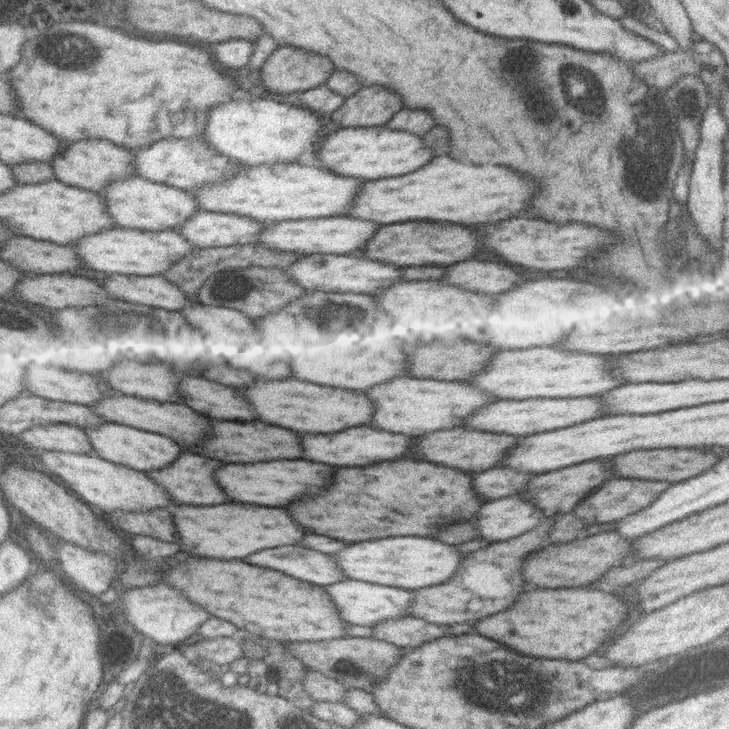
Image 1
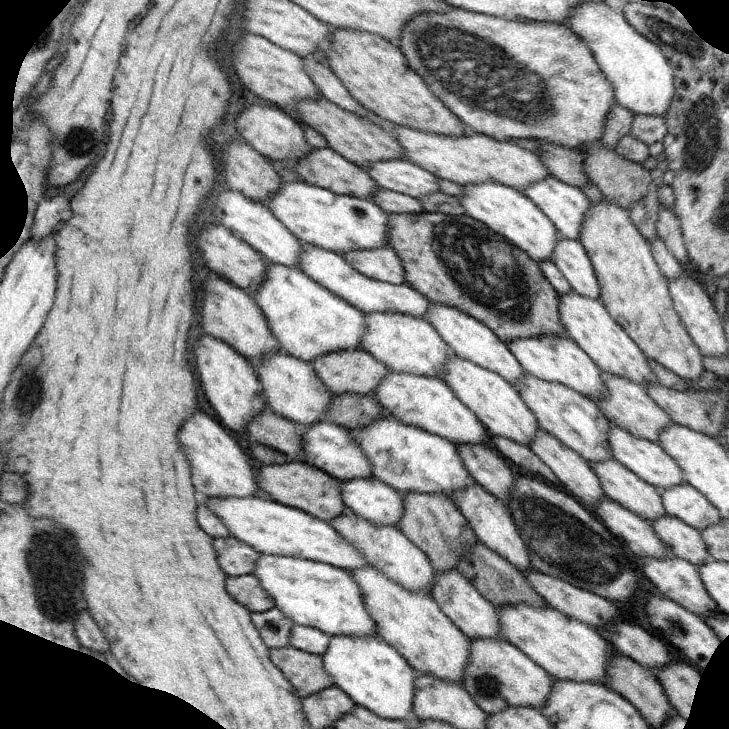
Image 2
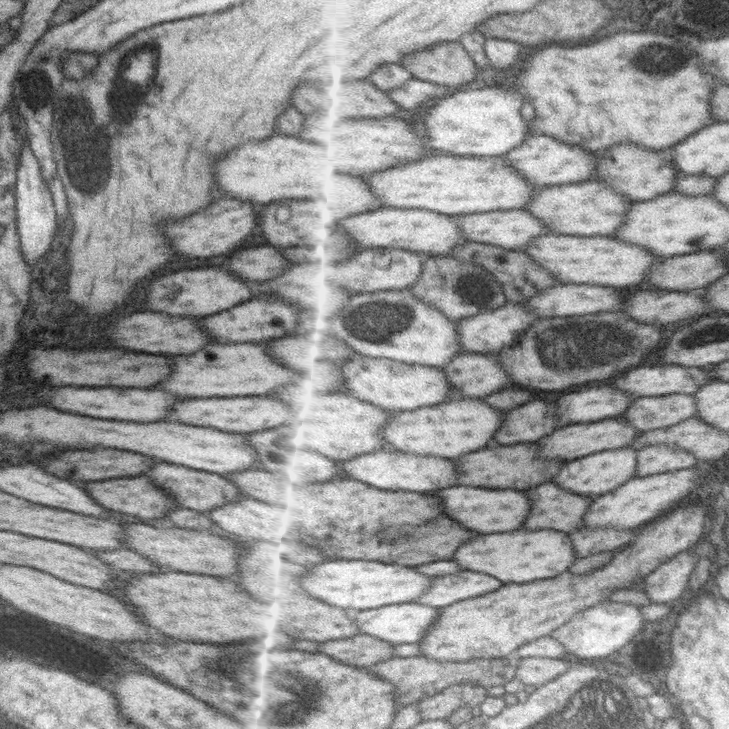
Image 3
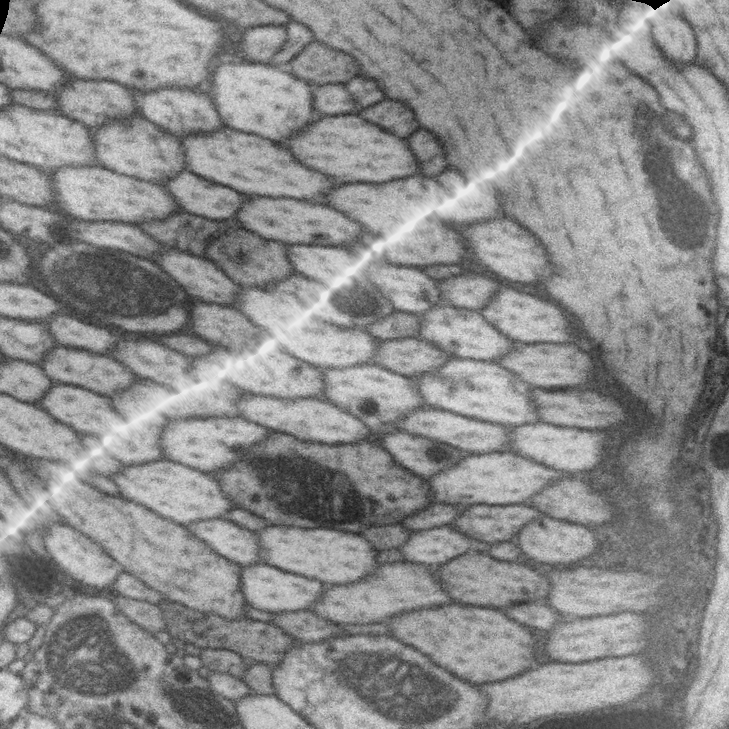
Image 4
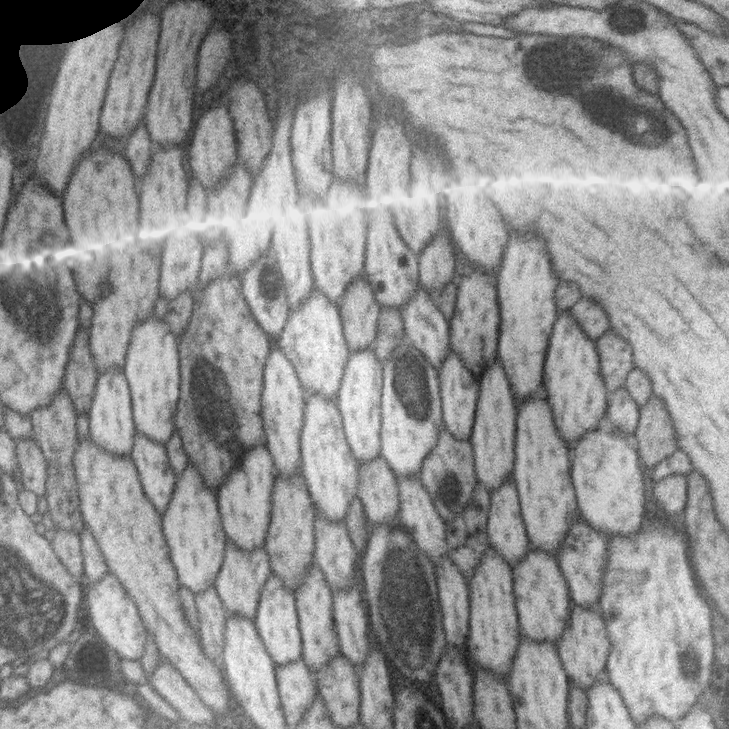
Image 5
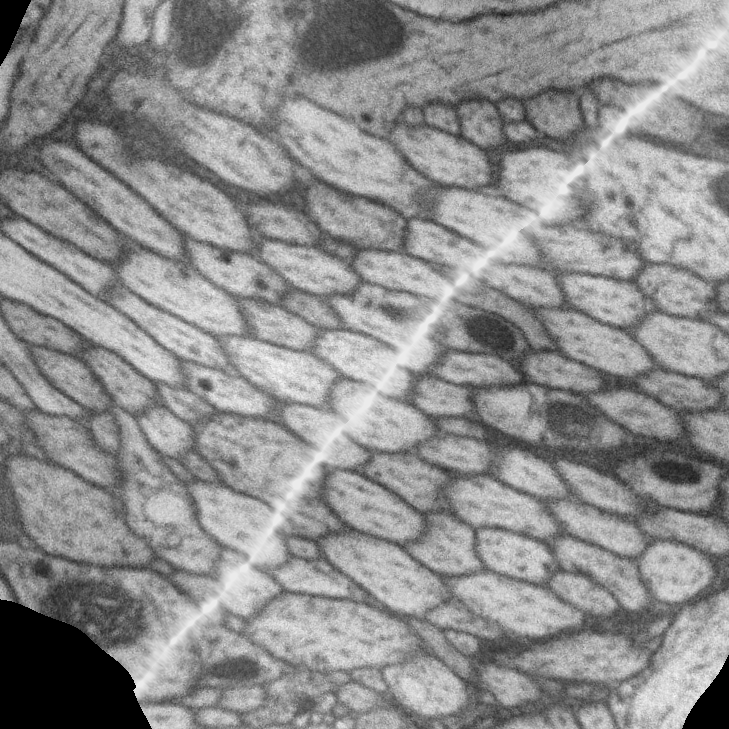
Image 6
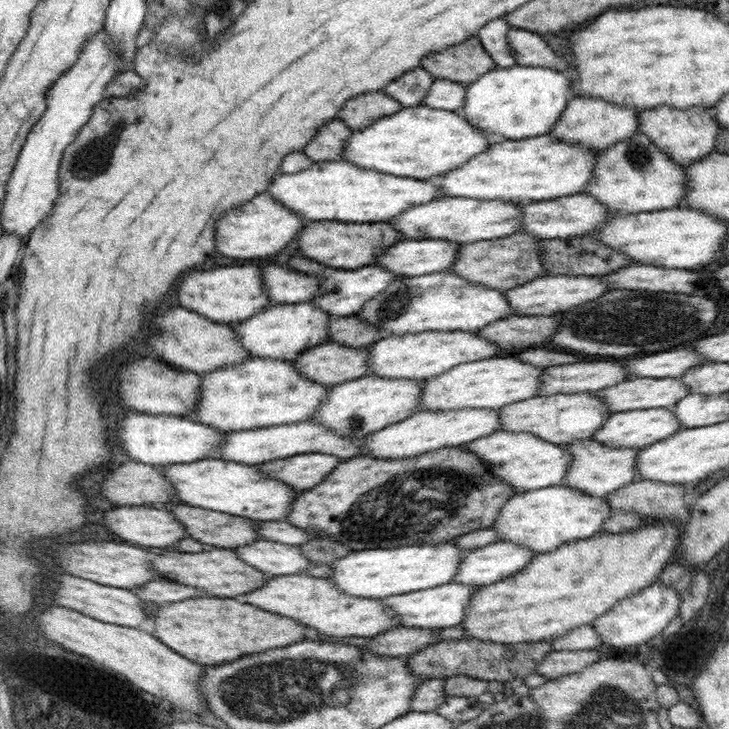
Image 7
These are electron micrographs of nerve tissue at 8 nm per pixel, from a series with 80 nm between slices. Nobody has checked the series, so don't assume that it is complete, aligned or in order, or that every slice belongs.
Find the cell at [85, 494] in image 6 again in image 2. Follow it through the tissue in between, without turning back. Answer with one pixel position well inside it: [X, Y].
[372, 69]

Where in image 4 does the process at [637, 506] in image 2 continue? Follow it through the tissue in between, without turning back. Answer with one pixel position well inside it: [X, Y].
[101, 374]

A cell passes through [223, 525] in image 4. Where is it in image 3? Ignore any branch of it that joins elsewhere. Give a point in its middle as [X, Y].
[445, 592]

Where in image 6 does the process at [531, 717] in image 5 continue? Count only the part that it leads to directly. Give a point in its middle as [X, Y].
[689, 347]

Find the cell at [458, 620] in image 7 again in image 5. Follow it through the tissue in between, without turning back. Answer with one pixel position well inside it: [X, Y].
[111, 422]

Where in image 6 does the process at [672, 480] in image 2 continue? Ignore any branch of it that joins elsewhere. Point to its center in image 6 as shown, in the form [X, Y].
[512, 555]

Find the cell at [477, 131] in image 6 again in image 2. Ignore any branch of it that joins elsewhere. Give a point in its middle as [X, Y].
[246, 589]

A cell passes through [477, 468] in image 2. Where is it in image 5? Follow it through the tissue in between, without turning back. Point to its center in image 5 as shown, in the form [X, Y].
[377, 489]

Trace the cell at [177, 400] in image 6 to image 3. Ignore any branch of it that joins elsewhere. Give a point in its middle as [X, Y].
[261, 486]

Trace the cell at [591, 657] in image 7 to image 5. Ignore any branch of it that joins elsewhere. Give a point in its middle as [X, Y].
[65, 544]

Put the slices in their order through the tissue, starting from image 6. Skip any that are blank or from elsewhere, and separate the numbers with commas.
6, 1, 3, 5, 4, 7, 2

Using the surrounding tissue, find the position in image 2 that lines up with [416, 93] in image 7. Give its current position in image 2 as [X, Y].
[276, 625]

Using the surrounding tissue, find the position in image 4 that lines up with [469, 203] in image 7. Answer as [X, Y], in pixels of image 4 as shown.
[276, 200]

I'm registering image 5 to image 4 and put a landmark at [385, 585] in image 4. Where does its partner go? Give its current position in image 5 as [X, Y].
[132, 322]

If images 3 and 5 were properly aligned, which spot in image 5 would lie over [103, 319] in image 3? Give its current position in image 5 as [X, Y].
[402, 82]

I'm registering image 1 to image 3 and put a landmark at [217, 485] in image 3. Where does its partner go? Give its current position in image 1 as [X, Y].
[525, 488]

